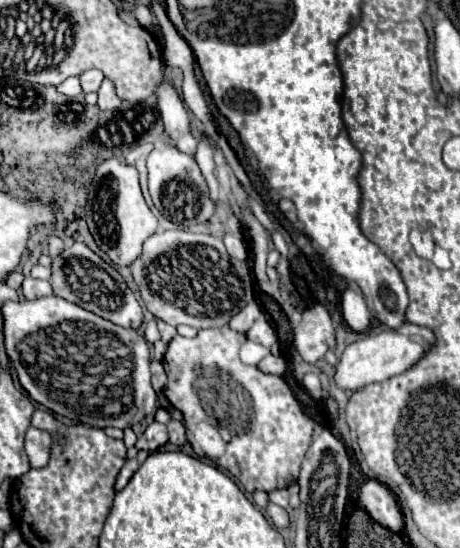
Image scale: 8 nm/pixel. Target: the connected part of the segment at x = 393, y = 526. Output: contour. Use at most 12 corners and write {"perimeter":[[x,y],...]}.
{"perimeter":[[366,480],[358,500],[384,528],[400,532],[404,518],[388,486]]}

